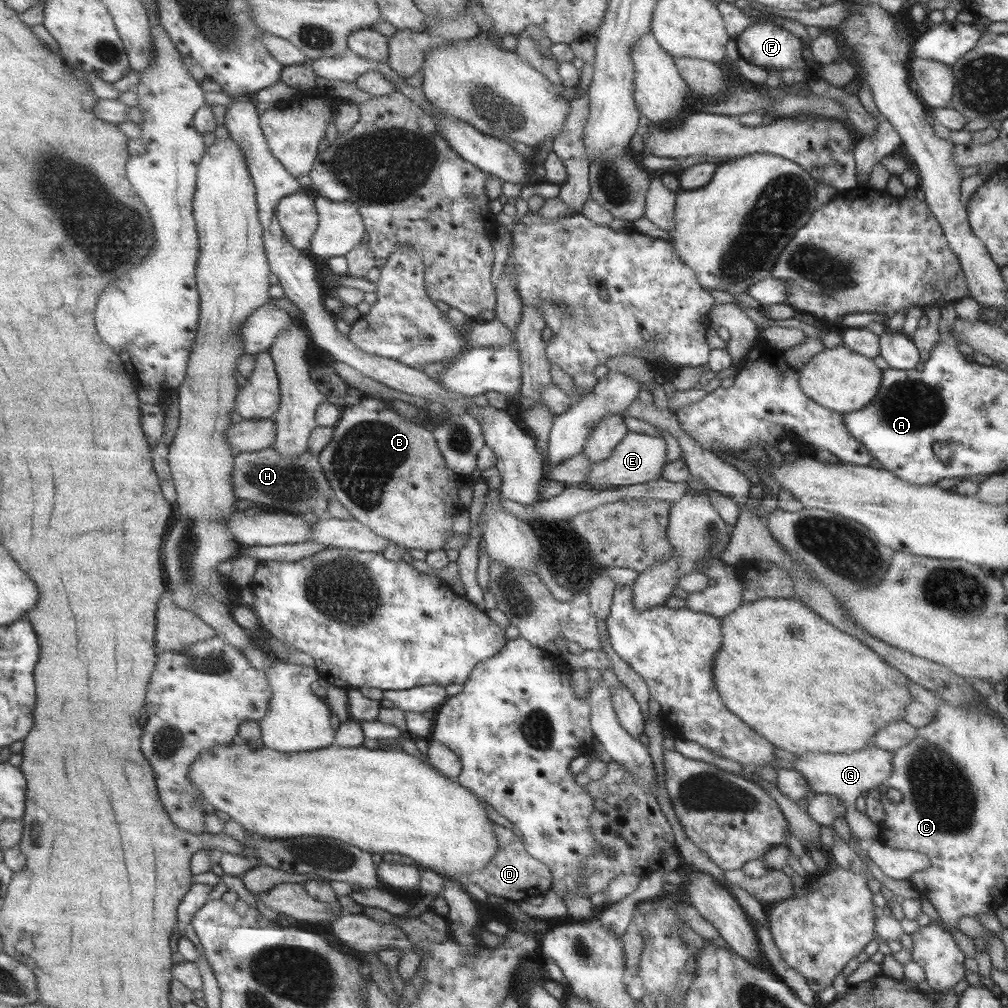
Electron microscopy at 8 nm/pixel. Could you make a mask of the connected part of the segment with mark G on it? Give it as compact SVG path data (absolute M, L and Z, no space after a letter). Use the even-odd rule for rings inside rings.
M871 745L866 749L852 753L815 753L797 754L795 770L800 772L807 781L809 794L829 794L841 801L846 808L844 819L850 834L860 842L872 842L879 839L879 826L855 808L855 799L863 797L875 786L880 786L892 773L892 752Z

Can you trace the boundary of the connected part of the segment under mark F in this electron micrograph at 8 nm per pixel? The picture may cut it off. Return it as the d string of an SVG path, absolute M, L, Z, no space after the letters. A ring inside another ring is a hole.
M750 24L741 34L735 36L733 40L735 45L737 45L737 51L739 51L740 58L743 59L747 63L751 63L755 66L769 69L787 69L787 70L803 70L809 80L806 82L810 82L810 80L819 80L816 78L815 73L819 71L820 64L815 63L813 60L813 56L811 56L811 52L808 48L808 44L799 40L799 38L795 38L791 32L787 32L783 27L773 26L773 24Z

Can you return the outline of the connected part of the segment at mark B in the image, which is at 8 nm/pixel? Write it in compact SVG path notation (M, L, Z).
M367 396L365 398L362 397L358 405L345 406L343 416L335 427L333 438L334 439L319 453L319 462L327 478L330 480L337 500L347 507L351 515L364 526L371 528L377 536L389 538L389 540L395 542L395 545L401 546L404 549L421 549L426 552L444 550L445 542L449 542L449 538L451 538L451 522L454 522L454 517L460 513L460 502L457 497L457 490L459 490L463 483L458 483L454 471L446 466L446 461L439 450L439 443L435 436L435 431L427 430L427 428L420 423L413 422L411 419L406 419L401 416L396 410L392 409L387 401L381 398Z

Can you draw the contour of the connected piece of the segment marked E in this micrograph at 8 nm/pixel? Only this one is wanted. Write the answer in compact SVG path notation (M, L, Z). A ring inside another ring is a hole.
M627 431L621 442L615 446L611 454L603 462L592 463L591 470L586 479L579 483L583 483L590 489L598 491L608 489L609 487L643 484L654 481L659 478L660 471L666 464L665 450L667 450L667 446L661 437Z

